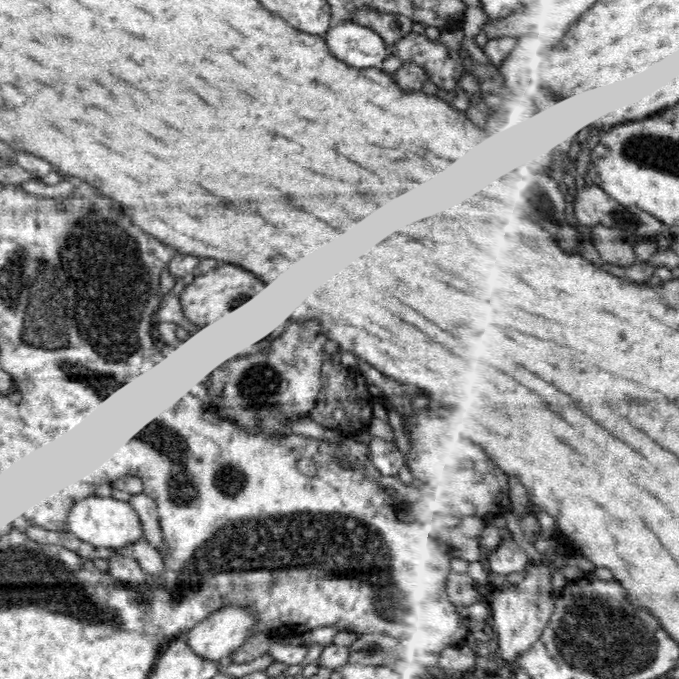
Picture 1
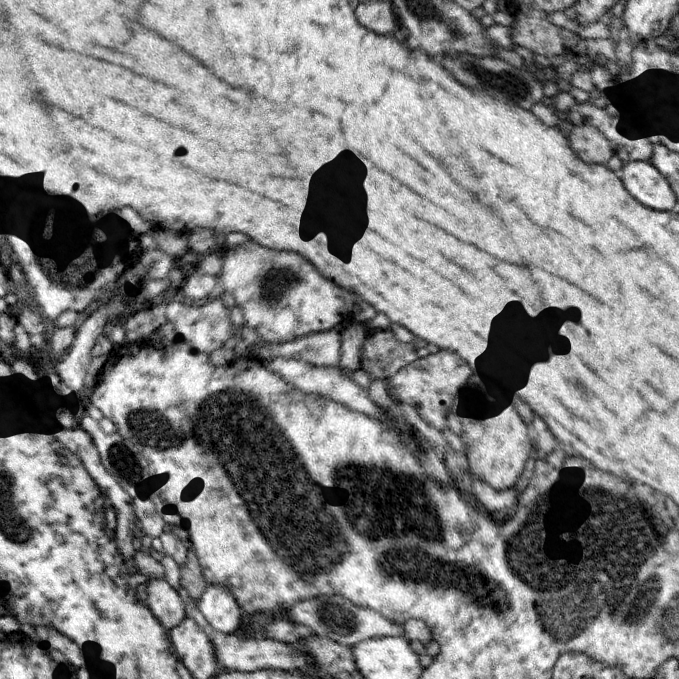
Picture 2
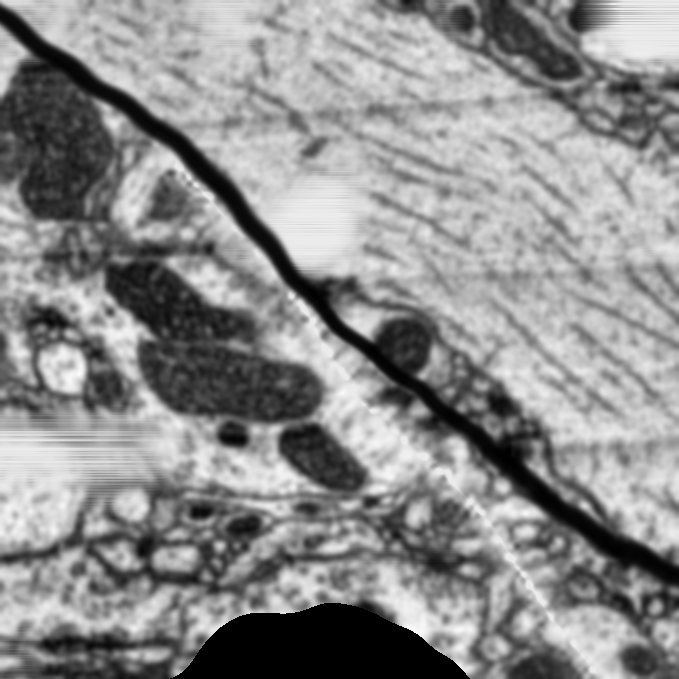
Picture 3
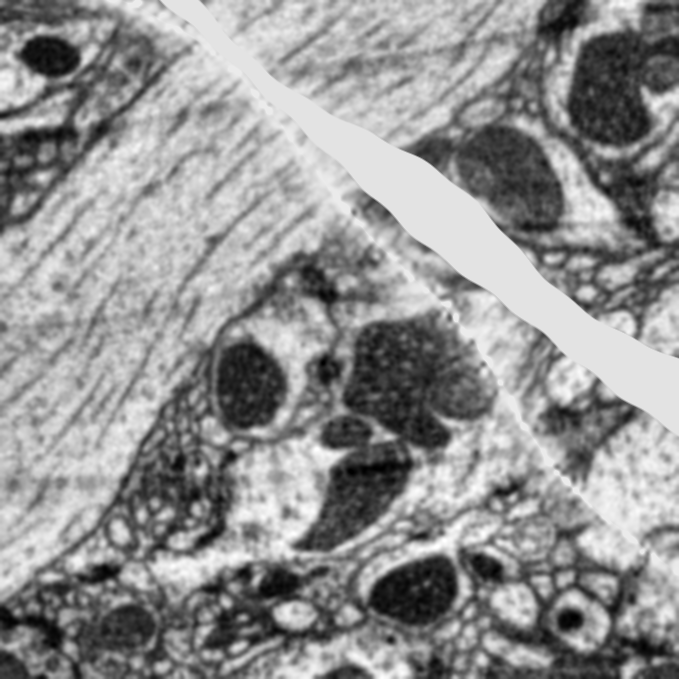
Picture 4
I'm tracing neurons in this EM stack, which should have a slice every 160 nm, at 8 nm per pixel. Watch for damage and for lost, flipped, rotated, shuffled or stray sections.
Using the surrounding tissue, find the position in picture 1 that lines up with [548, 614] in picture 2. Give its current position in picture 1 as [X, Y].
[55, 340]

